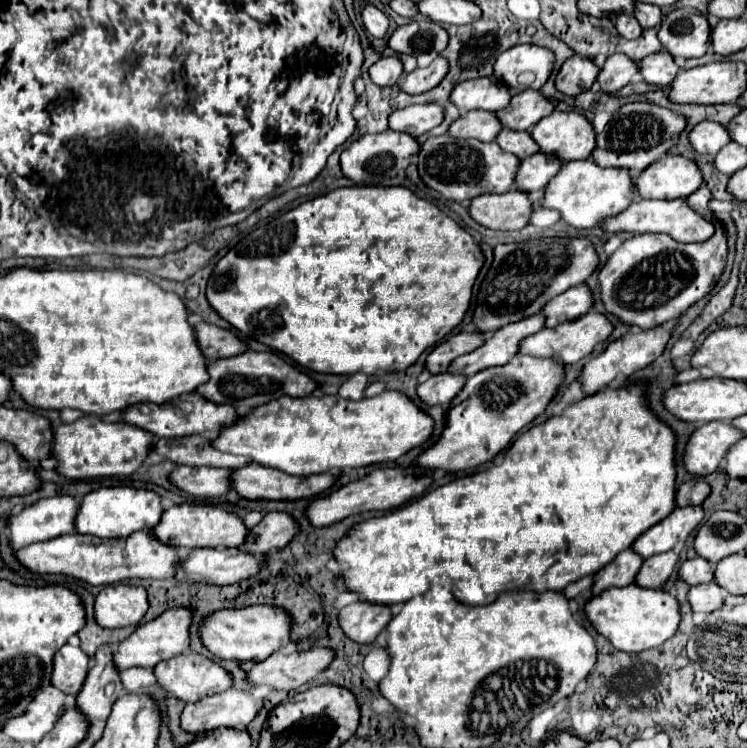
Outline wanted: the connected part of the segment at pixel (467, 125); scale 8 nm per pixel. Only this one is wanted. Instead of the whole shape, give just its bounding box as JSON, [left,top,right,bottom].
[449,111,501,141]

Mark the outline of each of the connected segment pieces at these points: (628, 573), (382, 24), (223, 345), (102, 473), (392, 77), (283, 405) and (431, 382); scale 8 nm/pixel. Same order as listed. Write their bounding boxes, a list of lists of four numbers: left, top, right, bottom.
[[593,549,643,595],[361,5,389,39],[195,323,249,361],[53,417,153,479],[369,57,403,87],[213,391,435,477],[417,373,465,405]]

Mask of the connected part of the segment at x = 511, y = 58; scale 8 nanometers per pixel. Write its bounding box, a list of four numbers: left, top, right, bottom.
[495,45,553,93]

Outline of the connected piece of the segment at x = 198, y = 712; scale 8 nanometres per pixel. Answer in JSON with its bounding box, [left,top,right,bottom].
[181,689,263,731]

